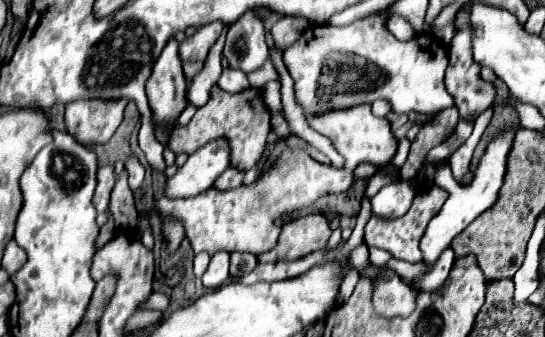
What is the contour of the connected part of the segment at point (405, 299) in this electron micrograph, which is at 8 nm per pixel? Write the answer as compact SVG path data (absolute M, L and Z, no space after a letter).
M381 272L371 278L373 280L373 296L371 304L375 310L381 310L381 318L407 318L409 312L417 306L417 294L419 290L411 284L405 284L405 280L393 272Z

